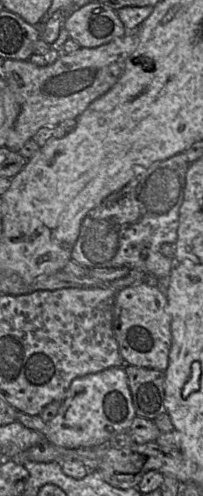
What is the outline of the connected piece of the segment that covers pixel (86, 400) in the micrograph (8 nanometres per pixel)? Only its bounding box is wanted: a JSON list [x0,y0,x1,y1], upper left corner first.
[17,367,136,449]

